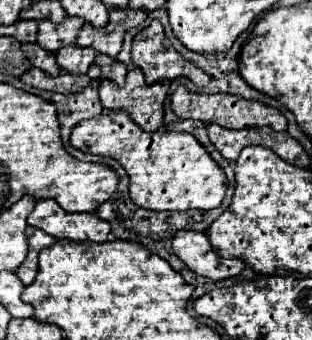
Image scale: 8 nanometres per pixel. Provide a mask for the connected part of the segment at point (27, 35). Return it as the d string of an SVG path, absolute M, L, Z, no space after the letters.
M18 20L16 22L16 40L18 42L36 42L36 30L38 22L36 20Z

